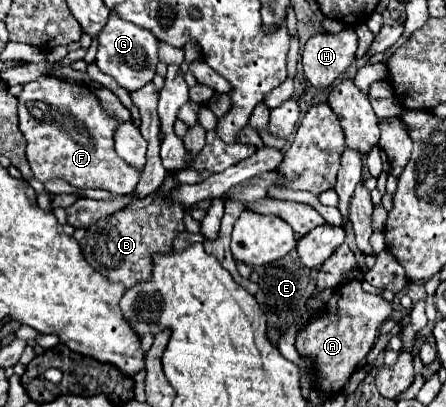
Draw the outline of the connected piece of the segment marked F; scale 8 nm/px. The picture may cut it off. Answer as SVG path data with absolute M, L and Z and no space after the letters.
M39 76L25 84L19 100L19 130L27 140L27 160L39 182L61 178L75 188L103 188L131 194L141 172L115 154L115 130L123 124L111 116L85 84L71 84L55 76Z

